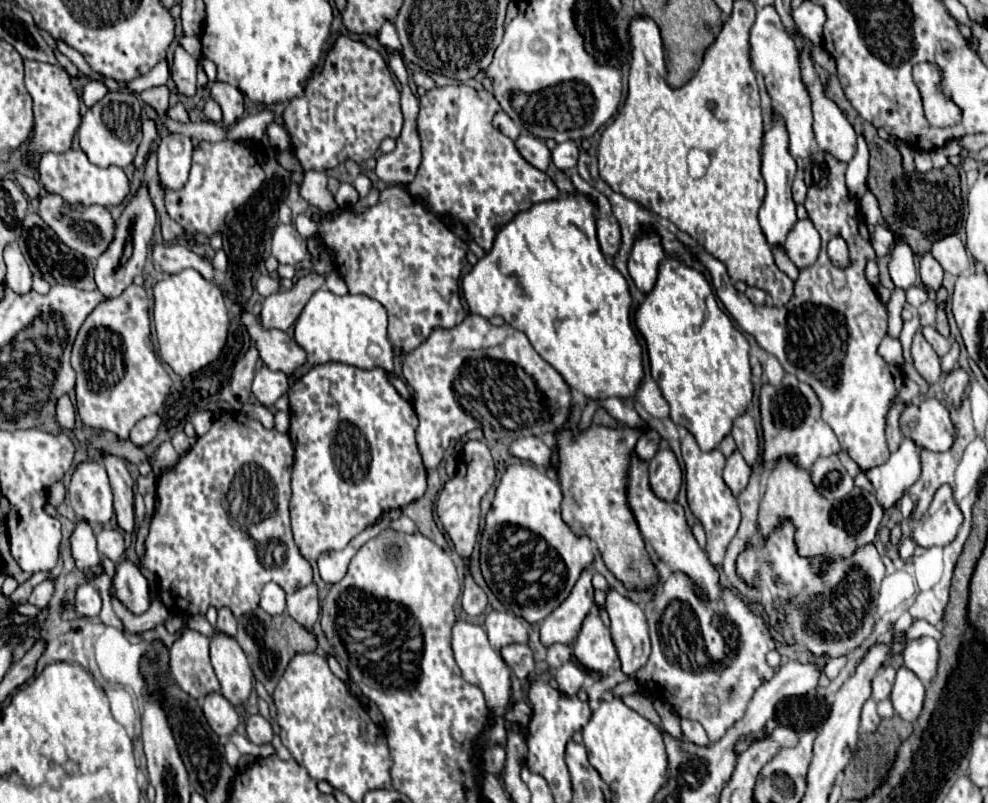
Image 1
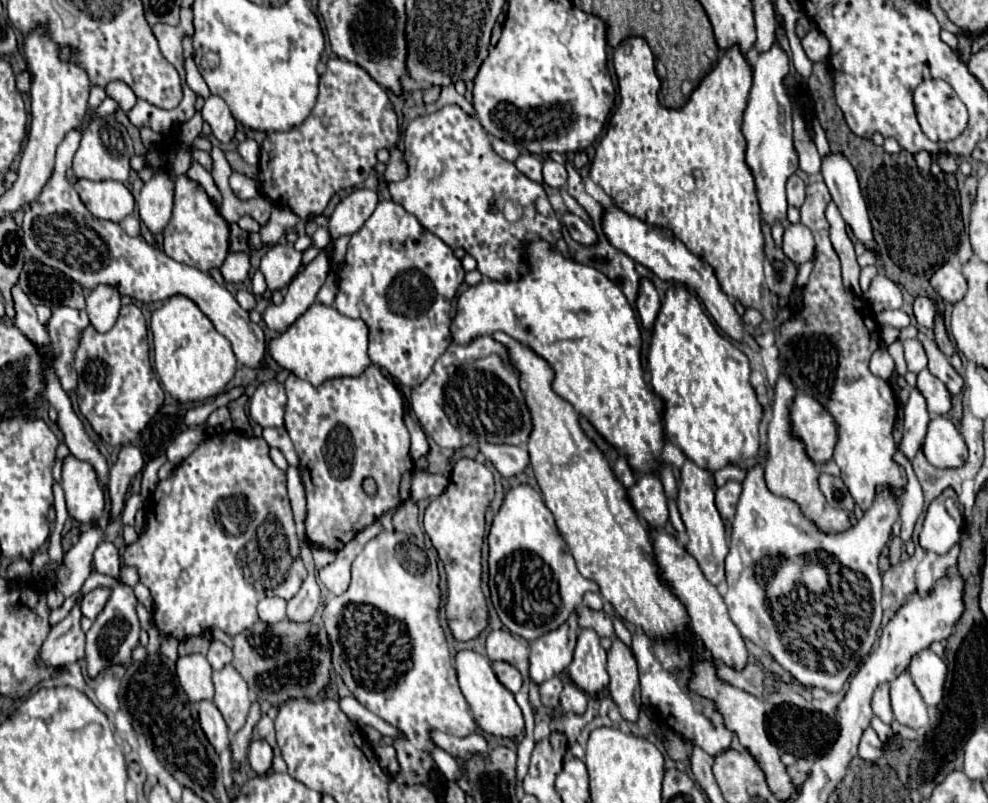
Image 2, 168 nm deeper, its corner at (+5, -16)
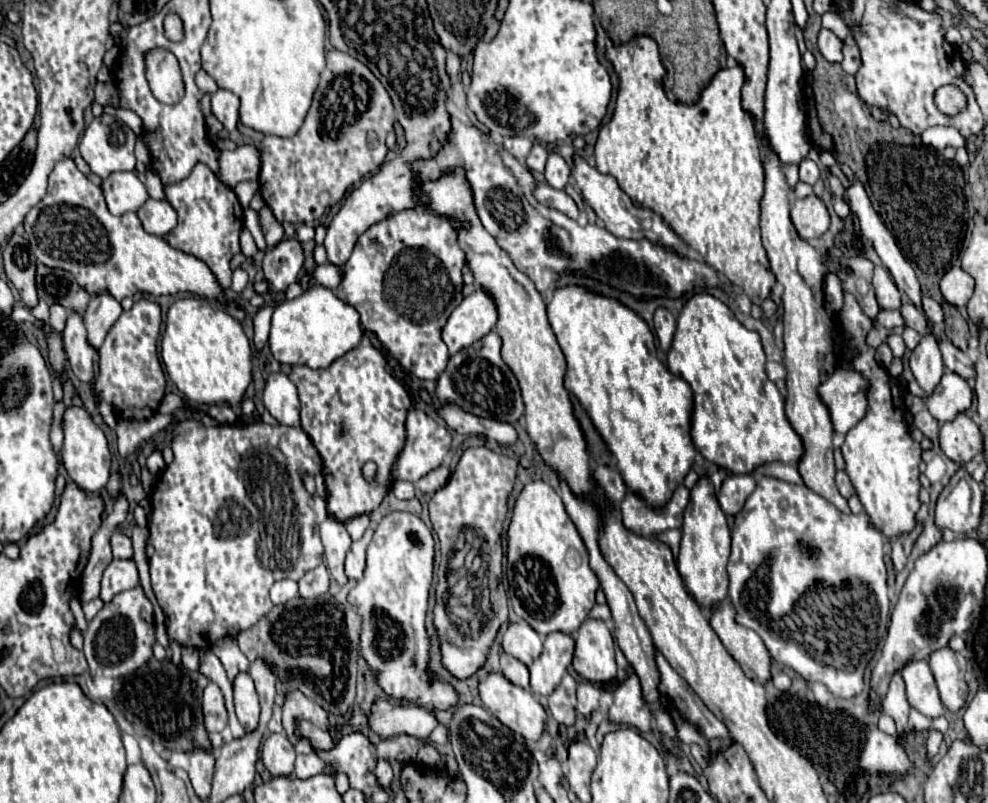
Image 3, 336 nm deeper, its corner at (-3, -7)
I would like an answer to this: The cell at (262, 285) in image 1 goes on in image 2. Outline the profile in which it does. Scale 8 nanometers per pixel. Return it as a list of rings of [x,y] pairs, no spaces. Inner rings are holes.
[[[238,290],[238,292],[236,292],[236,300],[238,300],[238,304],[240,304],[244,310],[252,310],[252,308],[256,306],[254,294],[250,294],[248,290]]]

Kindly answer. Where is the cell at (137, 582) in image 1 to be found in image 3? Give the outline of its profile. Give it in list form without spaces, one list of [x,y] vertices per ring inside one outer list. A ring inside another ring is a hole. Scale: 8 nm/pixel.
[[[142,587],[122,591],[110,603],[106,603],[88,623],[88,629],[84,633],[84,655],[90,665],[90,673],[120,677],[142,667],[142,663],[152,657],[152,643],[156,641],[152,615],[152,603],[144,595]]]

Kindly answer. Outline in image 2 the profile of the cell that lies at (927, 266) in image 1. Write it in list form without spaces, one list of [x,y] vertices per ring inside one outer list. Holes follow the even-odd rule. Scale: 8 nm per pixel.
[[[918,296],[914,300],[914,316],[916,316],[918,326],[932,330],[932,326],[934,326],[934,314],[936,314],[936,308],[934,308],[934,304],[932,304],[930,298]]]

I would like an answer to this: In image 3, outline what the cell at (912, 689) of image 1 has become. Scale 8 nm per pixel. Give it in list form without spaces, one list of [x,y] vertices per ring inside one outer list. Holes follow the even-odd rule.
[[[928,661],[906,663],[902,669],[902,679],[906,683],[906,697],[910,707],[926,717],[940,717],[944,713],[944,705],[938,697]]]

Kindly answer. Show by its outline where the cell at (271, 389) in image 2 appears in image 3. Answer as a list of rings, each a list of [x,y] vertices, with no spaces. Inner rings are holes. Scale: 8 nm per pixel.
[[[278,371],[268,377],[262,401],[264,401],[264,407],[270,411],[270,415],[278,419],[280,425],[290,425],[290,427],[300,425],[298,393],[286,373]]]

